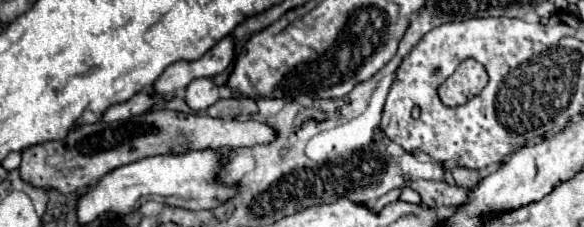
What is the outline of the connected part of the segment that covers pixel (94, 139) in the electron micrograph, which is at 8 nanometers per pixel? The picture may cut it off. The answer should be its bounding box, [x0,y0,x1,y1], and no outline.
[21,109,277,193]

